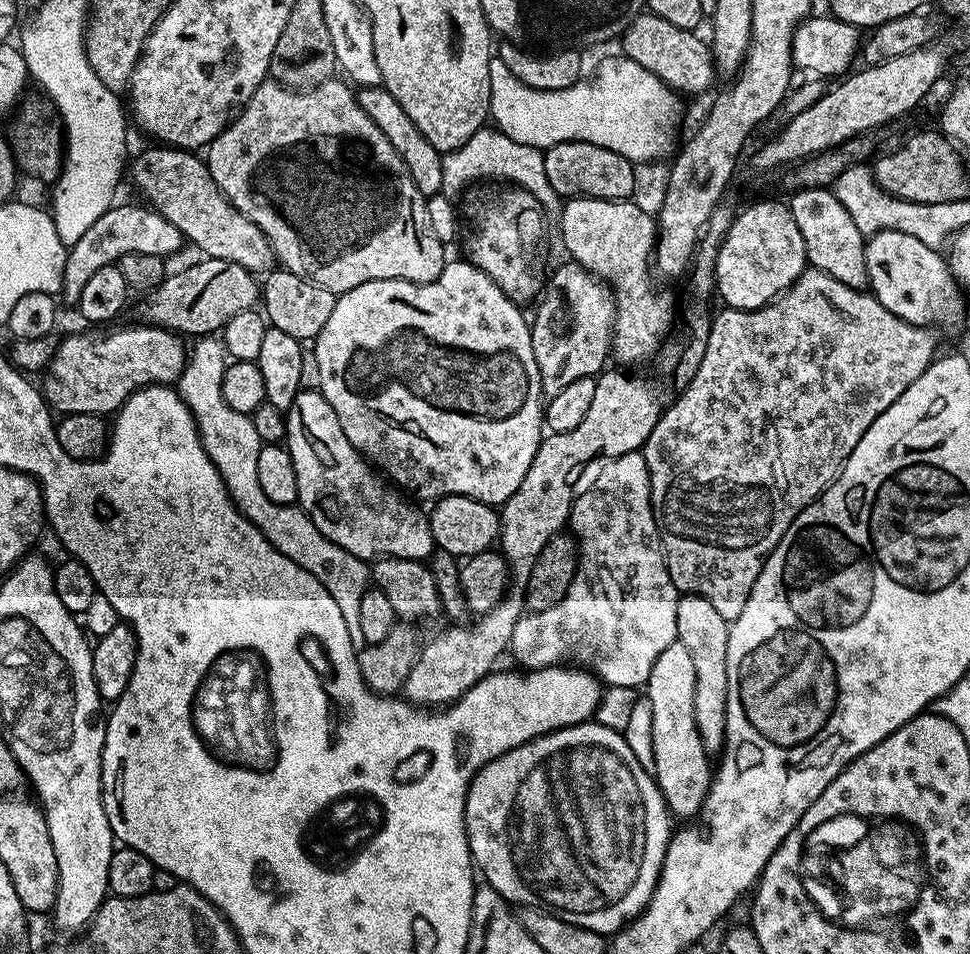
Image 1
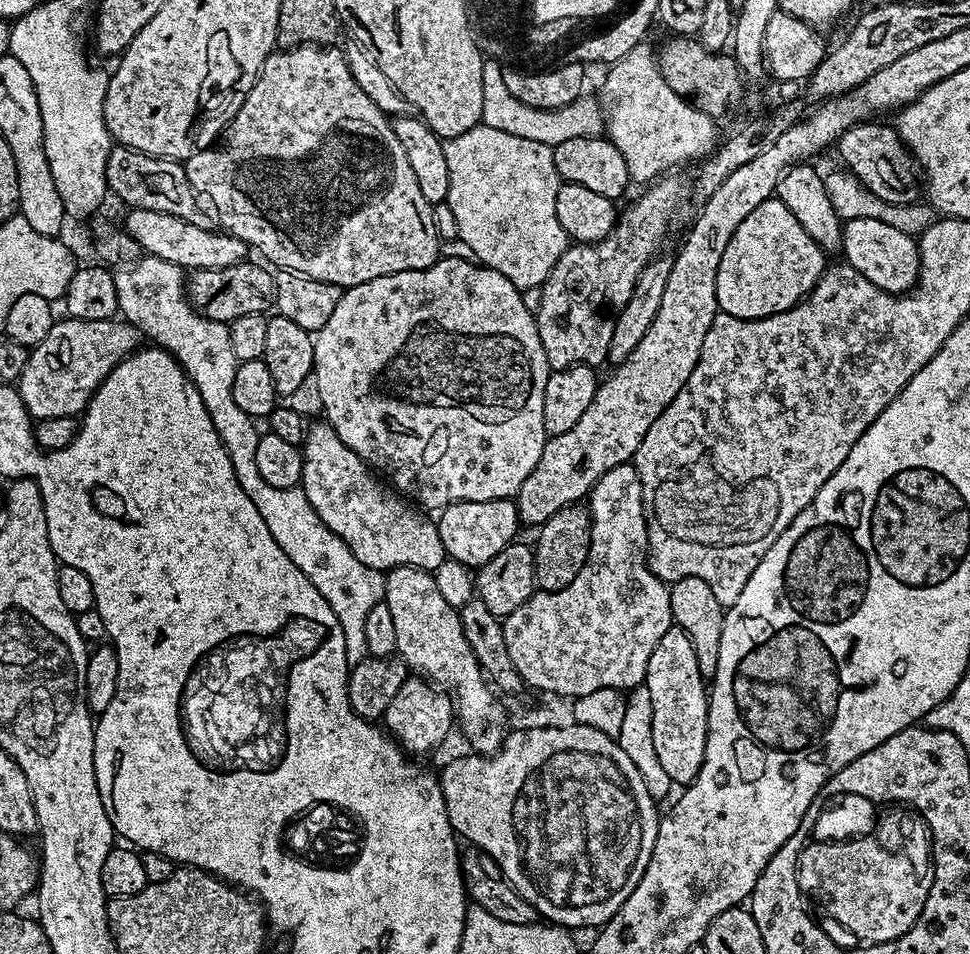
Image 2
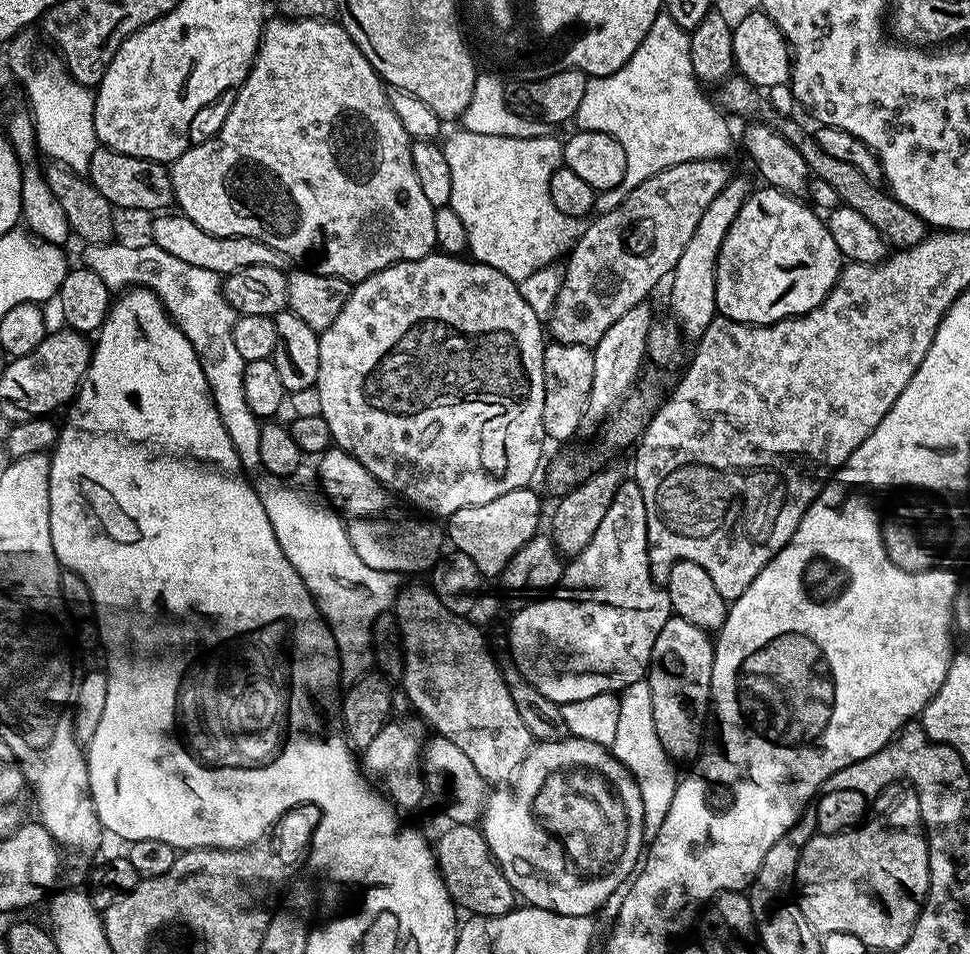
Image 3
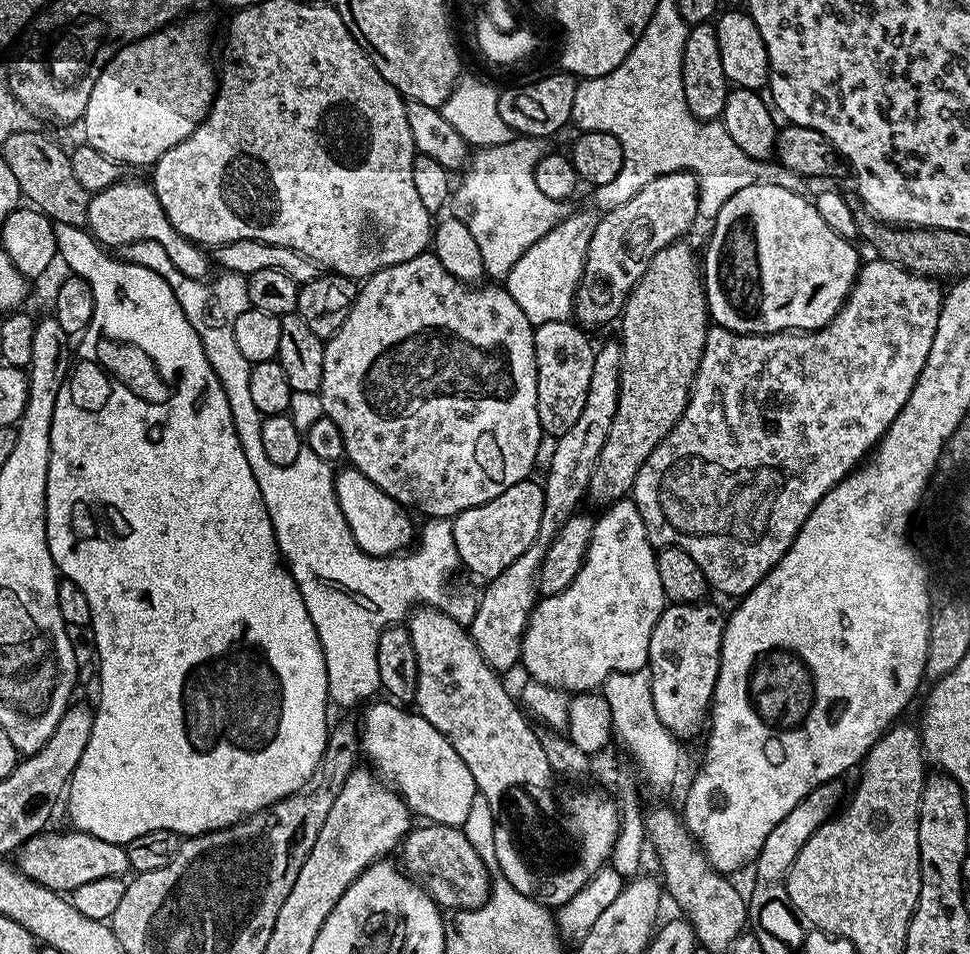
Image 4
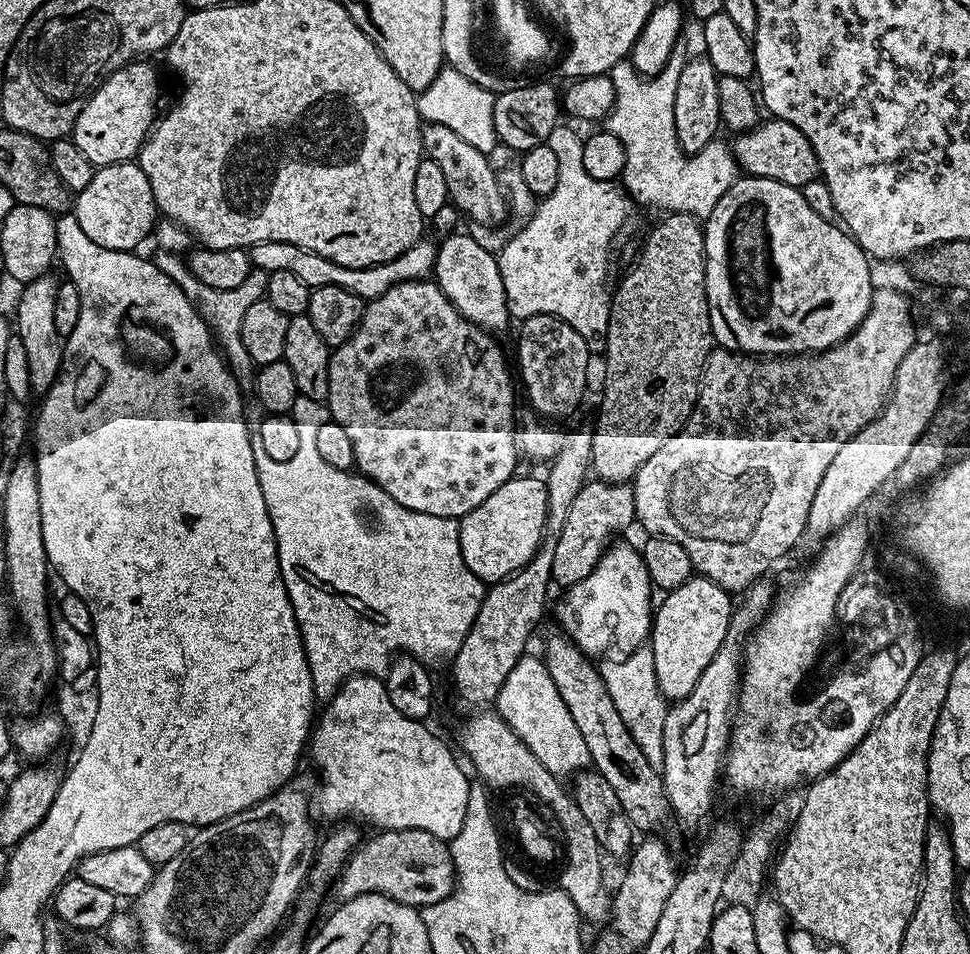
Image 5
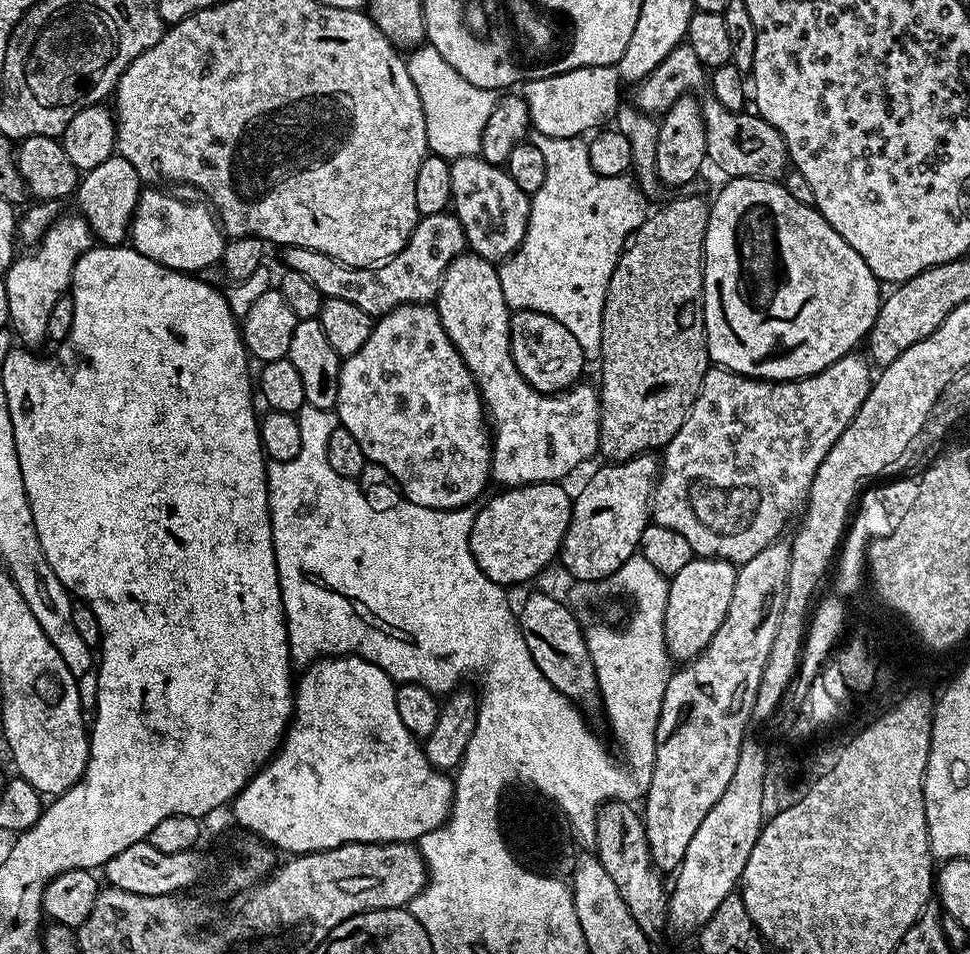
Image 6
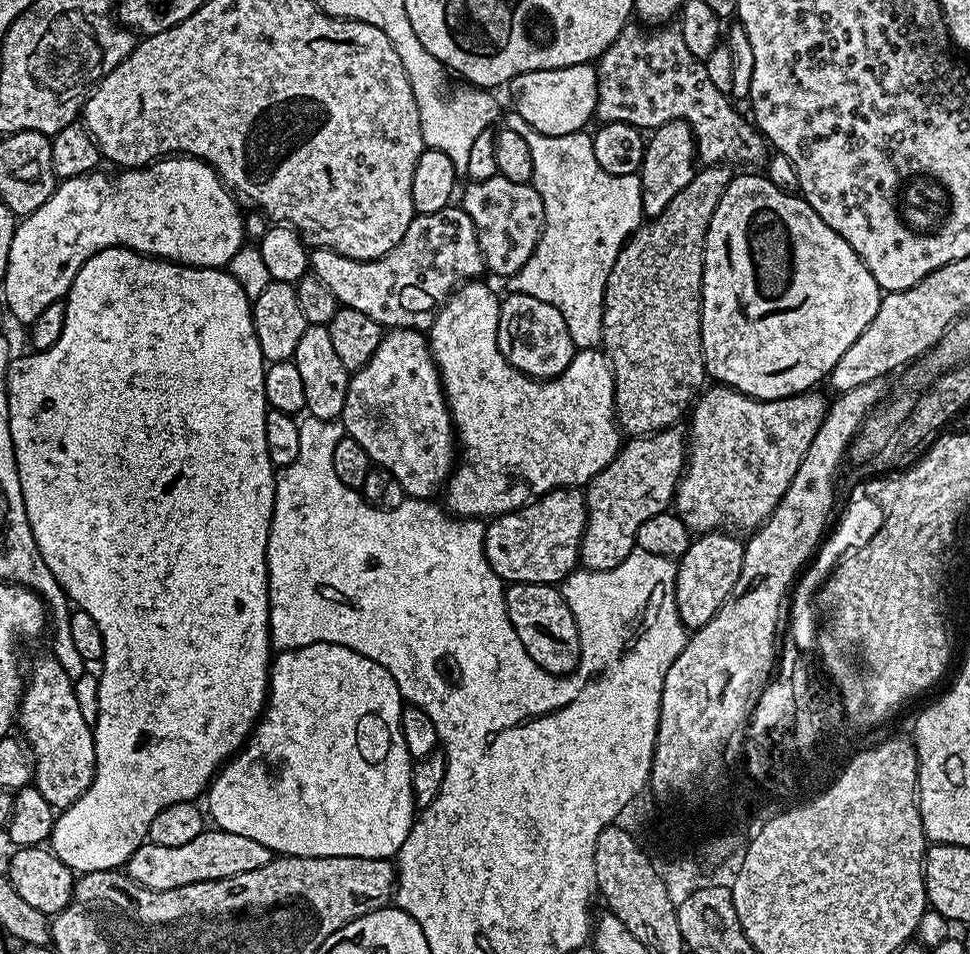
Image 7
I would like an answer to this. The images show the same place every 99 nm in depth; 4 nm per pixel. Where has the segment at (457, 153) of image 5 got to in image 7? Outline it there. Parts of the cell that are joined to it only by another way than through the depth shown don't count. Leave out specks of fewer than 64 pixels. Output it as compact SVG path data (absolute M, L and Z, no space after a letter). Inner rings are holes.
M499 174L465 185L462 207L466 214L470 214L470 222L474 222L476 227L484 267L496 276L511 278L526 266L544 233L542 198L531 184L510 182L510 178Z

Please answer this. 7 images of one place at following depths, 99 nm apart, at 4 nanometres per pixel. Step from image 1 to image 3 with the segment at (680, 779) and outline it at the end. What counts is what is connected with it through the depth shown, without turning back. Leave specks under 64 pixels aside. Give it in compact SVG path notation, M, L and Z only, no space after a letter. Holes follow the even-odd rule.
M675 614L666 626L662 626L654 641L652 660L646 673L650 698L654 698L654 730L658 730L658 742L662 742L666 754L673 761L695 761L702 751L704 719L707 716L709 719L712 702L715 653L714 640L709 633Z

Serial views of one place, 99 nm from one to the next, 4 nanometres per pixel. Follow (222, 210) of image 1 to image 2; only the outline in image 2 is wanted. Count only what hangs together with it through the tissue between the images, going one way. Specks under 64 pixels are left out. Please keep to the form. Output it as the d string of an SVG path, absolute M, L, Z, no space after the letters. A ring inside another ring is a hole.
M123 146L113 147L110 158L106 158L106 182L109 193L117 196L129 209L158 210L162 214L174 214L183 220L196 220L198 197L192 191L184 164L178 160L167 160L151 156Z

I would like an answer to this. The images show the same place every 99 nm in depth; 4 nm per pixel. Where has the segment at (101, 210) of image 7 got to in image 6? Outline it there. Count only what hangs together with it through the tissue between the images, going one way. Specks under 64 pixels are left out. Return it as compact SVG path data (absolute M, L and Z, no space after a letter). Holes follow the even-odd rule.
M148 186L141 191L131 221L131 247L163 268L173 268L176 272L200 274L211 264L219 265L226 237L213 209L207 203L191 204L172 192L160 190L156 186ZM80 214L57 217L45 234L25 256L17 255L8 271L3 273L2 281L6 286L9 303L8 324L15 339L24 346L45 343L48 340L50 310L54 302L62 298L72 287L72 275L78 258L93 247L94 237L91 227Z

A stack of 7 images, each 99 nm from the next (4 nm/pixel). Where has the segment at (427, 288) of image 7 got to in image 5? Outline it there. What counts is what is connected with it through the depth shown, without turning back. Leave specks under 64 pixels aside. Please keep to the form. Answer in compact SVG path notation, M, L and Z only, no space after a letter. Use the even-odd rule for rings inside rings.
M421 238L410 246L398 258L394 258L385 264L375 264L369 268L351 268L330 262L322 258L322 254L314 254L305 248L294 246L290 242L262 242L261 244L251 245L251 263L261 272L269 274L278 270L290 270L290 274L298 274L302 282L306 282L308 288L314 289L318 286L342 286L342 290L350 290L350 294L357 296L359 300L365 302L378 298L390 290L390 286L401 284L407 280L422 280L433 275L436 266L436 250L438 244L434 239L427 240Z

